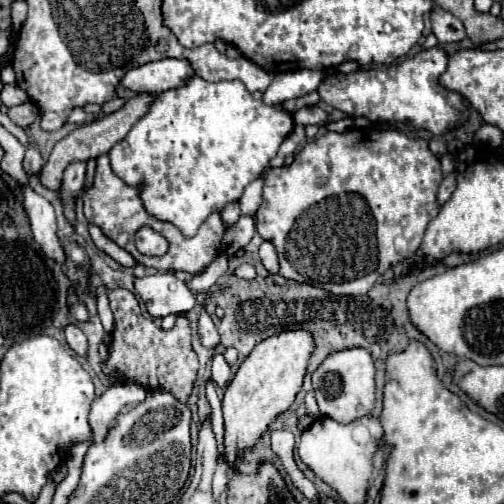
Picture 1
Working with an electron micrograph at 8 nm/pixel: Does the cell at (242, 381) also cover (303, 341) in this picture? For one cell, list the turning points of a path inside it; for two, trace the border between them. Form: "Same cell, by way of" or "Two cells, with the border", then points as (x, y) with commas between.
Same cell, by way of (275, 369)

